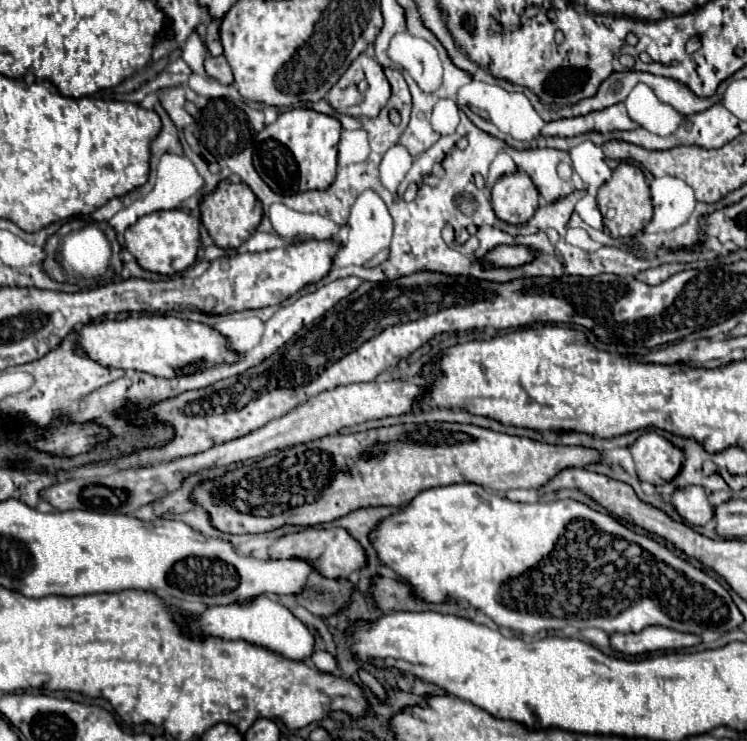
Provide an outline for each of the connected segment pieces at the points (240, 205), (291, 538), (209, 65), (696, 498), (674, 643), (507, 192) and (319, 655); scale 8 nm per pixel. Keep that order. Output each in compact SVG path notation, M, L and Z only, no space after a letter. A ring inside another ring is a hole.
M224 181L224 185L218 185L214 193L206 195L200 201L200 211L202 211L200 217L202 225L208 229L214 243L222 249L240 249L254 233L254 229L260 225L264 215L262 203L252 193L252 189L248 189L248 185L244 183L230 183L230 181Z
M306 527L298 533L284 535L270 545L270 557L304 557L306 561L312 561L312 565L316 565L316 571L320 571L324 577L348 577L350 573L366 567L364 547L346 529L340 527L334 529Z
M206 57L204 67L206 67L208 77L212 77L212 79L224 83L224 85L230 85L234 81L230 65L228 65L228 61L224 57Z
M698 485L676 489L670 503L690 525L706 525L714 517L714 507L708 501L708 493L704 487Z
M652 625L640 633L614 633L610 635L610 645L616 651L626 655L640 655L650 651L668 651L668 649L686 649L698 645L702 639L694 633L682 633L676 629Z
M524 171L500 177L492 187L494 213L512 225L520 225L532 217L538 207L538 189Z
M314 651L310 659L314 661L314 665L316 665L320 671L326 671L326 673L336 671L336 667L338 667L338 665L336 665L336 659L334 659L332 653L328 653L328 651Z

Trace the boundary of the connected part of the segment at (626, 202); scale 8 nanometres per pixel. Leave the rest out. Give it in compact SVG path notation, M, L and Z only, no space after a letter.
M620 163L612 171L612 179L598 189L598 207L600 207L602 215L606 215L606 211L610 207L616 209L614 219L604 221L606 227L610 229L610 233L612 233L612 237L626 237L626 235L636 235L638 231L642 231L642 227L652 219L650 187L646 183L642 169L636 167L636 165L630 165L630 163Z

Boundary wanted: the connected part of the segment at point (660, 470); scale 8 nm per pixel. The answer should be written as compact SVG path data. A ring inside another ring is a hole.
M646 431L642 437L638 437L630 445L630 451L634 455L638 479L652 485L672 481L684 463L684 451L656 431Z

